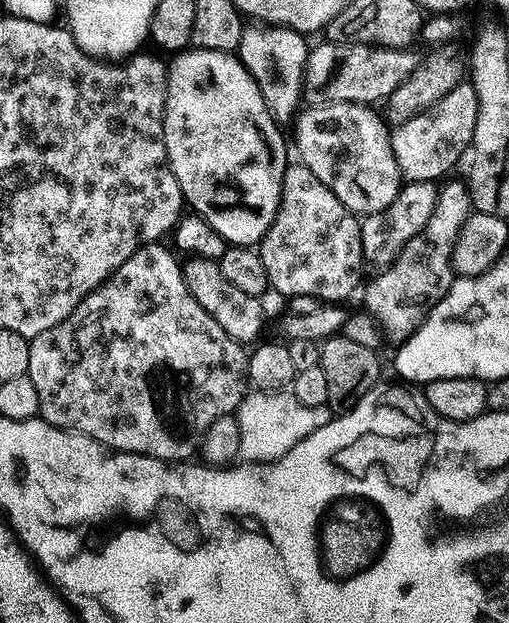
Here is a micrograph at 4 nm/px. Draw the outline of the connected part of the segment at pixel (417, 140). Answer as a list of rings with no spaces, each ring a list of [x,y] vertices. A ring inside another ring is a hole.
[[[462,83],[455,86],[451,91],[447,91],[447,95],[443,95],[430,109],[425,109],[419,115],[415,115],[415,119],[407,119],[407,123],[396,126],[391,133],[393,138],[393,154],[401,168],[402,178],[404,178],[406,182],[440,182],[442,178],[446,176],[444,173],[447,172],[464,153],[466,156],[467,150],[473,143],[473,132],[475,131],[476,122],[477,95],[475,93],[475,87],[472,83]]]

